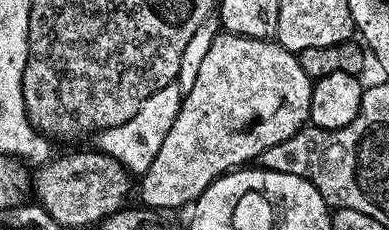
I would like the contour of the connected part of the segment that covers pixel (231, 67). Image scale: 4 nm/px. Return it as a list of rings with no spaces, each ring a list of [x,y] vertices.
[[[220,31],[201,61],[193,90],[180,99],[179,113],[173,118],[173,126],[169,126],[169,134],[165,134],[165,142],[161,142],[161,150],[157,150],[157,158],[138,177],[137,192],[139,188],[142,207],[164,210],[190,205],[214,180],[258,161],[269,146],[277,146],[277,142],[285,142],[285,138],[297,134],[311,115],[312,87],[313,80],[302,70],[298,55],[286,52],[274,39],[254,40]]]

